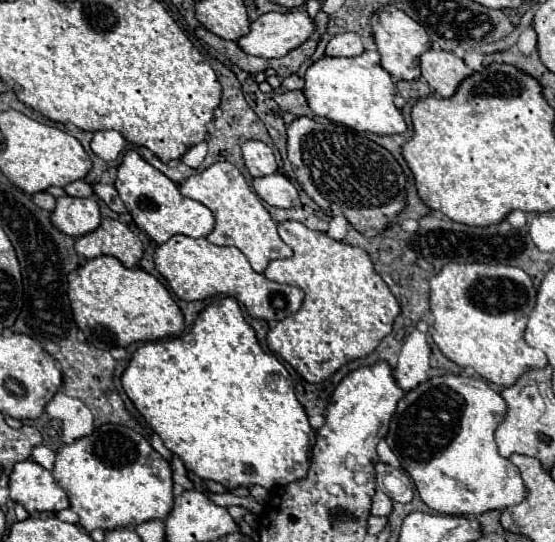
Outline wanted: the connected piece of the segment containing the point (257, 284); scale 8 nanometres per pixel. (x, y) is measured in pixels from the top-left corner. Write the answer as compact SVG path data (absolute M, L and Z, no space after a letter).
M172 236L168 242L160 244L154 252L156 270L168 280L174 294L184 302L204 300L208 296L230 296L246 308L254 318L266 322L278 322L286 316L292 316L300 306L304 292L296 286L278 284L268 280L264 274L258 274L250 268L248 258L234 246L216 246L206 238L190 236Z

